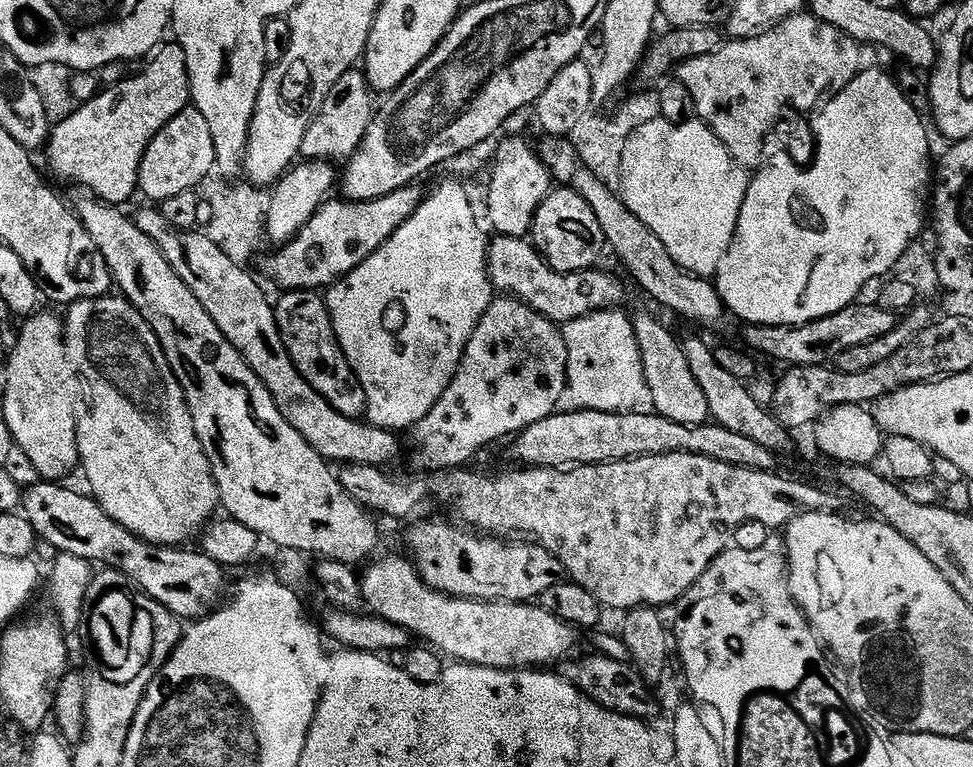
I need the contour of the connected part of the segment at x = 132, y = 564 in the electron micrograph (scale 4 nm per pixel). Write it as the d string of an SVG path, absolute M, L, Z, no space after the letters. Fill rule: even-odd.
M37 481L36 484L32 485L29 489L26 488L21 495L21 507L20 514L29 522L30 526L34 529L37 537L46 543L50 544L57 553L68 553L73 554L73 556L82 558L84 561L95 564L110 570L119 570L123 572L123 574L128 577L129 581L139 590L144 593L151 600L158 602L160 605L166 606L168 610L175 616L177 619L185 620L188 619L188 622L195 622L205 616L208 615L209 612L213 611L221 603L222 597L220 595L224 592L224 575L226 575L225 569L221 567L221 565L216 564L212 561L211 558L204 555L203 552L199 550L193 550L190 552L186 550L187 548L183 548L180 546L169 546L169 545L157 545L151 544L147 540L140 540L137 536L128 530L125 527L122 527L120 523L114 522L112 518L110 518L104 510L102 510L101 506L97 501L90 497L89 495L82 496L80 493L70 490L68 488L64 488L65 485L53 482L53 481Z

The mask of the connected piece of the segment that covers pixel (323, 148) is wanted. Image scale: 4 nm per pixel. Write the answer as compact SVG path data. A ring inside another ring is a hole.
M353 70L342 74L334 86L326 94L326 98L316 109L316 115L308 124L304 132L300 156L305 161L322 160L325 162L347 161L348 157L356 151L366 134L368 124L374 115L374 93L364 79L363 71Z

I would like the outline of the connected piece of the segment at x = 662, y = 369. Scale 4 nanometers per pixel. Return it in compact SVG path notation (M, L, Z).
M648 312L633 314L631 321L643 362L645 389L649 401L652 400L653 411L672 422L678 422L679 425L707 423L709 415L706 396L698 382L694 381L679 339L676 340L675 336Z

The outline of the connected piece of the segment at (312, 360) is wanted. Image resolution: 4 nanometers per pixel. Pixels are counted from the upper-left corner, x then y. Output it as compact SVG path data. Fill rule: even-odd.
M288 290L281 296L284 297L275 301L273 312L280 337L296 368L304 375L306 382L310 382L310 386L314 386L314 390L318 390L318 394L322 394L322 398L338 410L338 414L363 417L366 394L336 340L325 297L312 290Z

